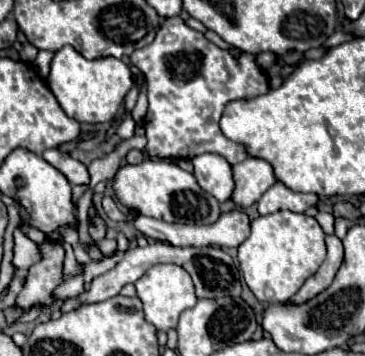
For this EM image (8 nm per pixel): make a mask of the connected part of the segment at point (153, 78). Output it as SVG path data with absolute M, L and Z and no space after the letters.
M179 16L167 18L161 22L161 28L155 34L155 40L145 48L133 52L131 62L147 76L147 98L149 108L145 114L145 138L147 144L141 150L151 158L195 158L205 152L213 152L223 156L231 166L243 162L245 148L241 144L233 144L225 140L219 130L219 118L229 100L239 100L241 96L261 96L261 92L269 90L269 78L263 68L257 64L255 54L243 52L243 56L233 56L229 50L223 50L209 42L201 32L189 28Z

